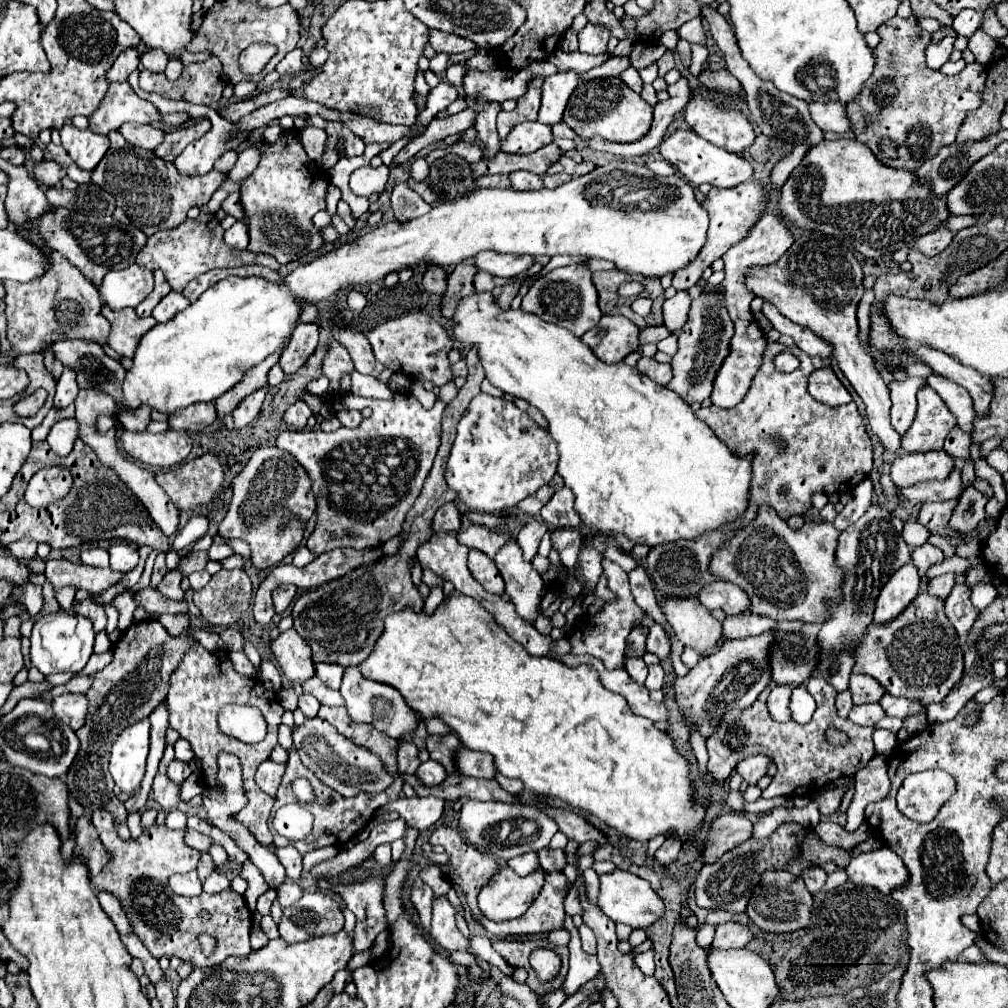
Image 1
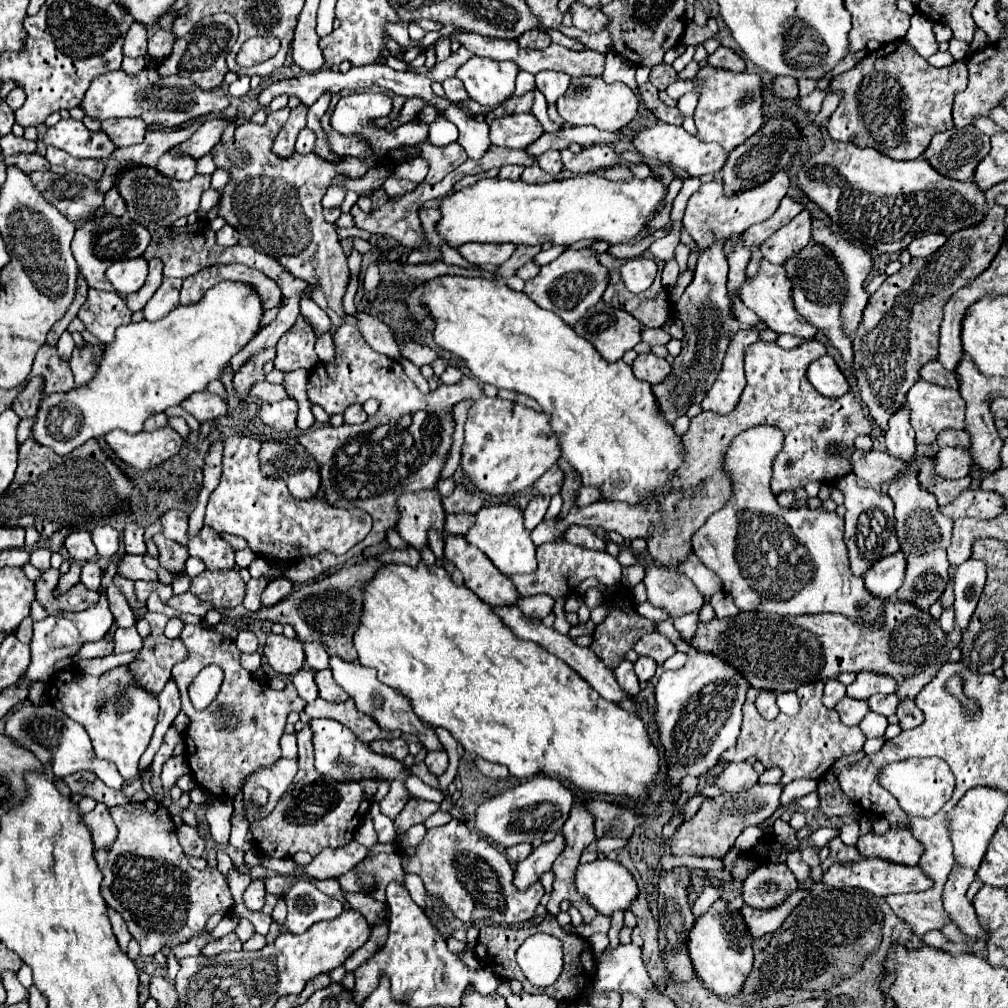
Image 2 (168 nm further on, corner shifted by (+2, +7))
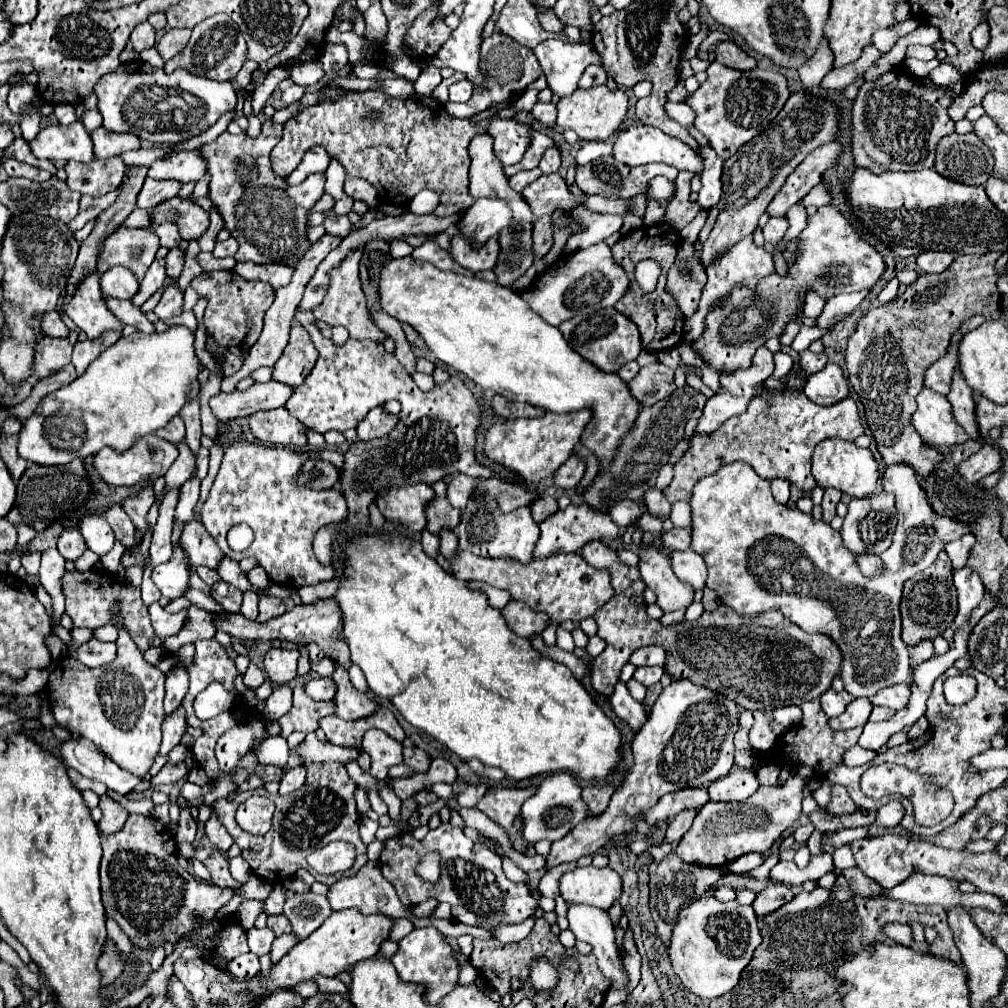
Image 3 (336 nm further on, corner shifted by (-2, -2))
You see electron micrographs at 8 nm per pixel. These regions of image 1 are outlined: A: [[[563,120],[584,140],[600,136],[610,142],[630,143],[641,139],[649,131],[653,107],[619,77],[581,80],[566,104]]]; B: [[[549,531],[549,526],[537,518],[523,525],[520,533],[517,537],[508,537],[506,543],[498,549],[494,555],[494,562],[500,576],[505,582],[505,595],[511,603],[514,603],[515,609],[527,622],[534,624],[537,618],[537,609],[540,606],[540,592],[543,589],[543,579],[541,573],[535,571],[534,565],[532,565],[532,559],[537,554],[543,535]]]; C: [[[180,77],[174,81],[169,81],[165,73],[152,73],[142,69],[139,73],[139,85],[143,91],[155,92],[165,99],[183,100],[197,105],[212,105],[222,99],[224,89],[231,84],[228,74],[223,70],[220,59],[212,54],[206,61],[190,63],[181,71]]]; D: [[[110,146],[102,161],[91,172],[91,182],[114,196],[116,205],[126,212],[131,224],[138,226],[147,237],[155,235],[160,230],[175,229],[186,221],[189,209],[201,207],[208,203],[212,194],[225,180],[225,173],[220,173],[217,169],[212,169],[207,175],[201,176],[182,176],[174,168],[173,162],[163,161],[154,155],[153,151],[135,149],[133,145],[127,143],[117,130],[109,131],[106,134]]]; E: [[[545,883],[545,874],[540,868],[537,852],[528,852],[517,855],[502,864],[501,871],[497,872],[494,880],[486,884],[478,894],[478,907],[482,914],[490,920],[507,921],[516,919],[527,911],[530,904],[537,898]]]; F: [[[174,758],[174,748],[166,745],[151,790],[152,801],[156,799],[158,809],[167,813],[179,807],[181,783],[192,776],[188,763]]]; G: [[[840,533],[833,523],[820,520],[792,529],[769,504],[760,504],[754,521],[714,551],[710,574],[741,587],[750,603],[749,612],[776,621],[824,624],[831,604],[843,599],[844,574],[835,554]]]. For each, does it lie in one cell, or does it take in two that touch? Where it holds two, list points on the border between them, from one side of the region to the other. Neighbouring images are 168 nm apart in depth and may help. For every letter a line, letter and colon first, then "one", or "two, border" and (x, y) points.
A: one
B: two, border (514, 538), (521, 549), (522, 557), (526, 561), (531, 562)
C: one
D: one
E: two, border (505, 864), (521, 875), (528, 874), (539, 868)
F: two, border (174, 760), (167, 766), (166, 774), (180, 784)
G: one

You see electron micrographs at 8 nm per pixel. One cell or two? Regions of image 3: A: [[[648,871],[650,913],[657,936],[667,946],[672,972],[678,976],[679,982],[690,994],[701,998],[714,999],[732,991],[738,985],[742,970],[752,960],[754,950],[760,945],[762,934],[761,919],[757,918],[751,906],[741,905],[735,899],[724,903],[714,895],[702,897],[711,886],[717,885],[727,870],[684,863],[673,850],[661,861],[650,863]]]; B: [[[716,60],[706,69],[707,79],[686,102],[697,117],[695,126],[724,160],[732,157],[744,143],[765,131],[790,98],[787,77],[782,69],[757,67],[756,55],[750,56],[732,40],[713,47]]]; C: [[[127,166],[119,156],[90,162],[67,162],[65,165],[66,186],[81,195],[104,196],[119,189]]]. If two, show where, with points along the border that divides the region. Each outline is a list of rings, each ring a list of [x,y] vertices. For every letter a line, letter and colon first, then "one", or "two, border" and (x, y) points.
A: two, border (701, 896), (686, 904), (677, 913), (667, 946)
B: two, border (715, 61), (718, 60), (727, 66), (740, 70), (747, 70), (756, 66)
C: one

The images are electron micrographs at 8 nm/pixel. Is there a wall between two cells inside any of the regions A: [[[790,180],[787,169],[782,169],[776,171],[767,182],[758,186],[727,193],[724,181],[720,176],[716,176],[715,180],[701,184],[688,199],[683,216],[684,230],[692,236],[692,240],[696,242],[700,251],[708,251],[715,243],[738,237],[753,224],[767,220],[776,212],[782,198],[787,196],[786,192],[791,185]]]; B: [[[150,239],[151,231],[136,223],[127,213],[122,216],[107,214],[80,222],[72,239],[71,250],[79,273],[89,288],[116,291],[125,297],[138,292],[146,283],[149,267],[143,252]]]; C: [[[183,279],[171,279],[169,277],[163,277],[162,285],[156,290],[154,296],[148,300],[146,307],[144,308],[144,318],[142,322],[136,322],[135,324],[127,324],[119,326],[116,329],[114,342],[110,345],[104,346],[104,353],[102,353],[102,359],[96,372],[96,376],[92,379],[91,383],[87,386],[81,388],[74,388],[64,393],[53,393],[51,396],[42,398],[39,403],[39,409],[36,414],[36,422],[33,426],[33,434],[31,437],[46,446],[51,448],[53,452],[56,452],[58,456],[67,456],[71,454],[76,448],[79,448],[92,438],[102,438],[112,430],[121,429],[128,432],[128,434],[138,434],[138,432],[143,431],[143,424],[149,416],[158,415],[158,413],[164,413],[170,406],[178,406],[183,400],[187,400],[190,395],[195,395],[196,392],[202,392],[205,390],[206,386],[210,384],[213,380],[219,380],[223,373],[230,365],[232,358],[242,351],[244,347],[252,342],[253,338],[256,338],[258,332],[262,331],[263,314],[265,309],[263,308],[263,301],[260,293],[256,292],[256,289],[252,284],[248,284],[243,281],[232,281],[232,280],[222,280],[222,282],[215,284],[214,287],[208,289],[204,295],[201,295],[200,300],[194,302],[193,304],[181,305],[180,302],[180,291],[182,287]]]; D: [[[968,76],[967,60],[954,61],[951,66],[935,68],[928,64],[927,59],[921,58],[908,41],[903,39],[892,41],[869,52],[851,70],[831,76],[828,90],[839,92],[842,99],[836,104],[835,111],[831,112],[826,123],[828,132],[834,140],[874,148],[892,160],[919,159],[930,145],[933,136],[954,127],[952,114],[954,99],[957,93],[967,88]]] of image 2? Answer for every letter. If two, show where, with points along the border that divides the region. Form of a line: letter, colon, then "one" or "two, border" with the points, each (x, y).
A: one
B: two, border (142, 257), (117, 259), (105, 271), (104, 274), (107, 280), (115, 290)
C: two, border (180, 305), (177, 305), (159, 319), (153, 321), (145, 319)
D: one

